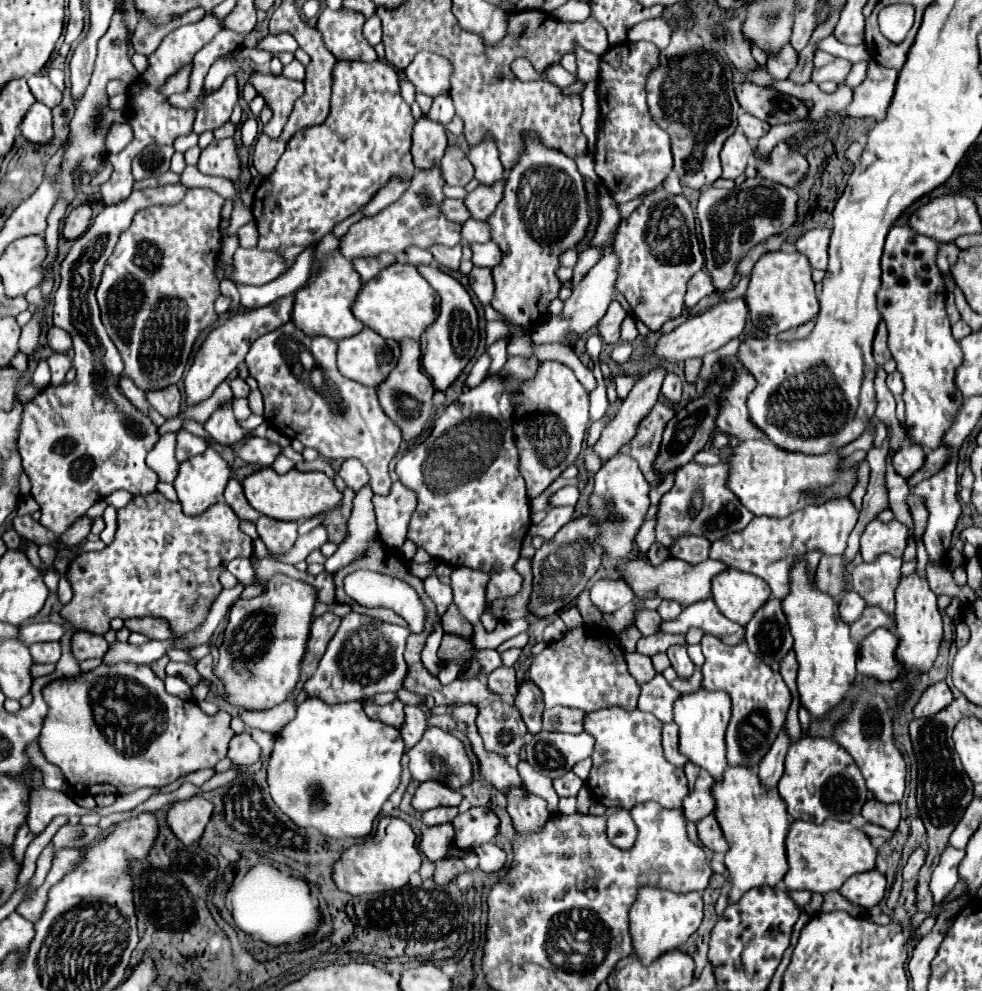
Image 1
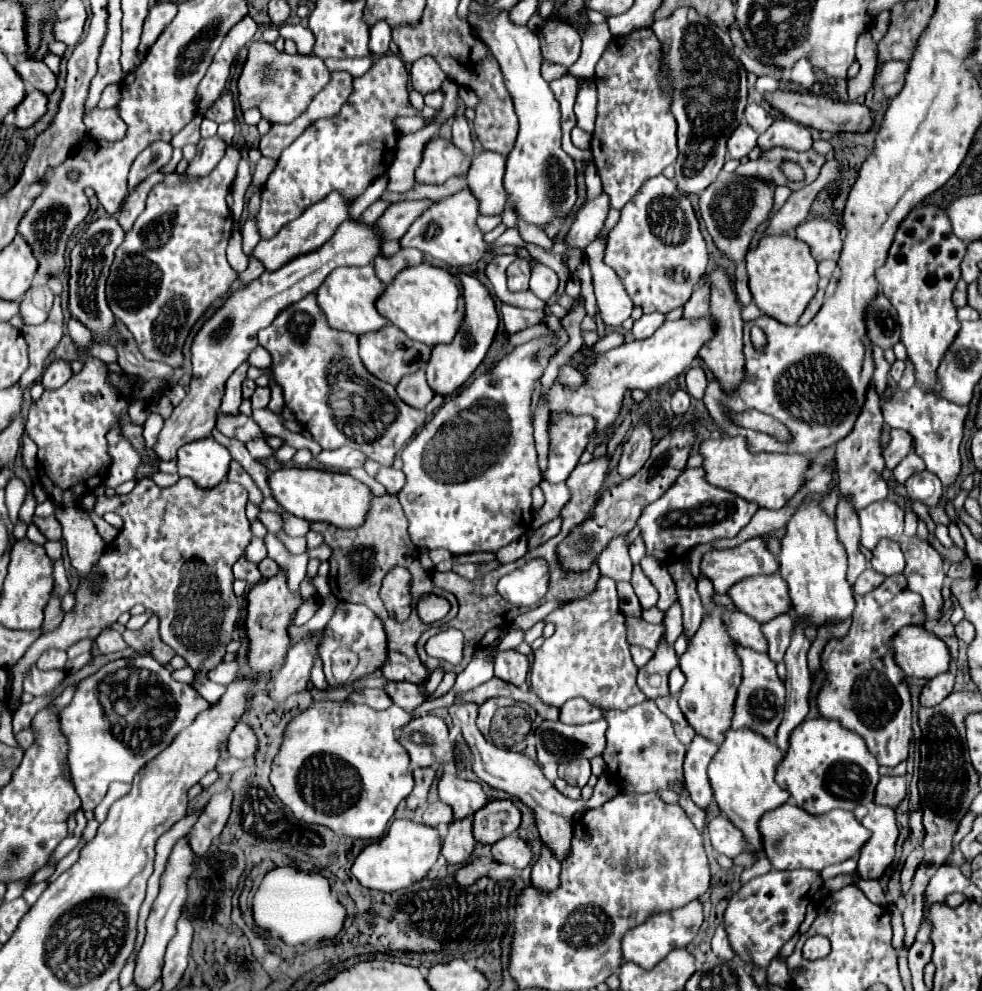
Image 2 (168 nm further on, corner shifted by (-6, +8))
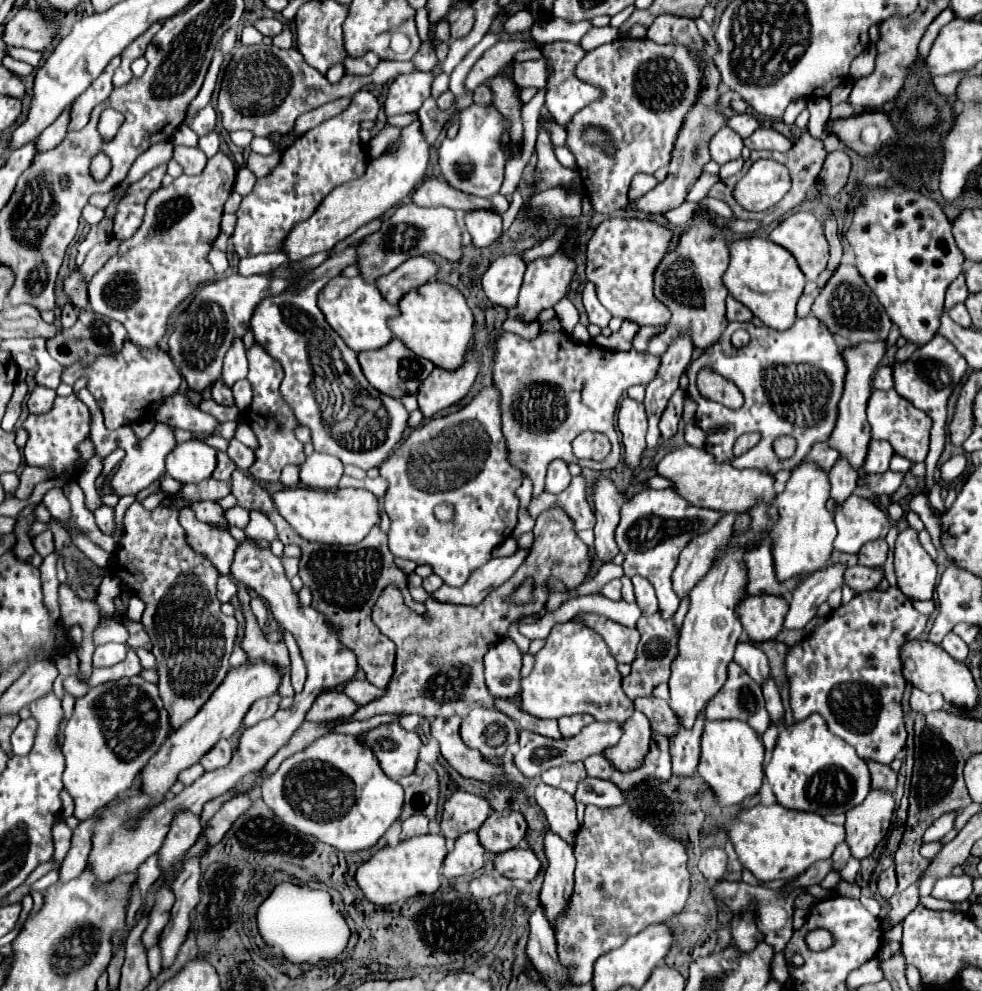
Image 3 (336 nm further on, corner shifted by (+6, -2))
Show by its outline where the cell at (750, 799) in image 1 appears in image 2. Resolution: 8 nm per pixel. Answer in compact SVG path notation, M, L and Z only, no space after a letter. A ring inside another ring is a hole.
M728 728L728 732L724 732L724 740L708 768L716 804L744 832L746 842L752 844L760 852L762 852L762 840L760 840L760 832L758 832L760 816L768 810L782 806L790 798L790 794L784 788L780 788L774 780L776 766L782 760L782 756L784 756L782 750L776 748L776 744L772 740L760 736L758 732L752 732L750 728L738 728L738 730Z

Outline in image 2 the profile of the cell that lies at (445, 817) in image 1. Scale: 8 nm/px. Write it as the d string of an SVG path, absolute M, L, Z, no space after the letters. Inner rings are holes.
M436 802L436 804L428 804L428 808L422 814L422 824L426 826L446 826L452 822L452 808L448 808L448 804L444 802Z

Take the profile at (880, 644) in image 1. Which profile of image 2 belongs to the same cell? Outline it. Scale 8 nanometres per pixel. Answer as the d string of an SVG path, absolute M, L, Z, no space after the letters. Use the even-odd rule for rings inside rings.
M904 626L892 640L894 658L906 676L934 678L950 670L950 650L944 640L924 626Z

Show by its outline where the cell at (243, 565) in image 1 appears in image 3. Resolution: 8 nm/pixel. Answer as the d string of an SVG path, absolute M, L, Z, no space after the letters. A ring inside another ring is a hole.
M220 576L218 578L218 600L228 602L236 594L238 594L238 584L232 580L232 576Z

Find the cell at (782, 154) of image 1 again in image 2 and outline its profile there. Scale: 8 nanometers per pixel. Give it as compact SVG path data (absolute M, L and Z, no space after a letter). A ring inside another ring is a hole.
M778 118L764 134L758 136L758 146L762 150L768 150L772 146L808 150L812 148L812 134L810 134L810 128L802 124L798 126L798 122L792 122L788 118Z

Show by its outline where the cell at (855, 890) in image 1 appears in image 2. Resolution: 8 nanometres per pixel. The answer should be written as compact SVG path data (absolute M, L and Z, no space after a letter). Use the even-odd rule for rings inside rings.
M874 804L870 812L862 818L862 826L868 828L872 836L860 850L860 878L880 878L894 858L894 844L898 838L896 808Z

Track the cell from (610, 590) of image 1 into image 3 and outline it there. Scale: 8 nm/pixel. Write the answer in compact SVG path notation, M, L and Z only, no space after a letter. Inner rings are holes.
M602 476L594 488L594 514L596 514L596 558L602 562L612 562L612 558L620 552L614 540L614 530L620 520L620 506L622 506L622 494L616 490L614 482L606 476Z

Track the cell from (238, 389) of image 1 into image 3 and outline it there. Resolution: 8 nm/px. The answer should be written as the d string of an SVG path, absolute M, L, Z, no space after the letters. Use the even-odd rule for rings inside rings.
M216 382L216 386L212 386L212 398L222 404L222 406L234 406L234 394L230 388L220 386L220 382Z

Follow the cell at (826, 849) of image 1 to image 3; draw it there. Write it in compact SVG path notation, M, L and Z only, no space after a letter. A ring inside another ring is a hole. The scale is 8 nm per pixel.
M758 804L750 810L738 812L738 816L726 824L726 832L742 866L748 868L758 880L794 878L814 862L828 860L834 848L846 838L842 826L826 822L820 814L804 814L798 810L788 810L780 804Z

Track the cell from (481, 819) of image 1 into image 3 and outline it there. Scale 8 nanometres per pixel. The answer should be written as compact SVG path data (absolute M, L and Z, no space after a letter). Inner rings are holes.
M492 812L478 830L480 844L492 854L514 848L524 838L524 834L526 820L520 812Z

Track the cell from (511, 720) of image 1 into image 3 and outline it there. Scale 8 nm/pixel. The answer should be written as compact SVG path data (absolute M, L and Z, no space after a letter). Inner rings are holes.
M474 710L472 714L468 714L464 720L462 720L462 726L460 726L460 736L464 740L466 746L470 748L476 748L480 750L488 760L500 760L504 756L504 750L506 748L492 748L486 744L486 740L482 738L482 726L494 722L494 710Z

